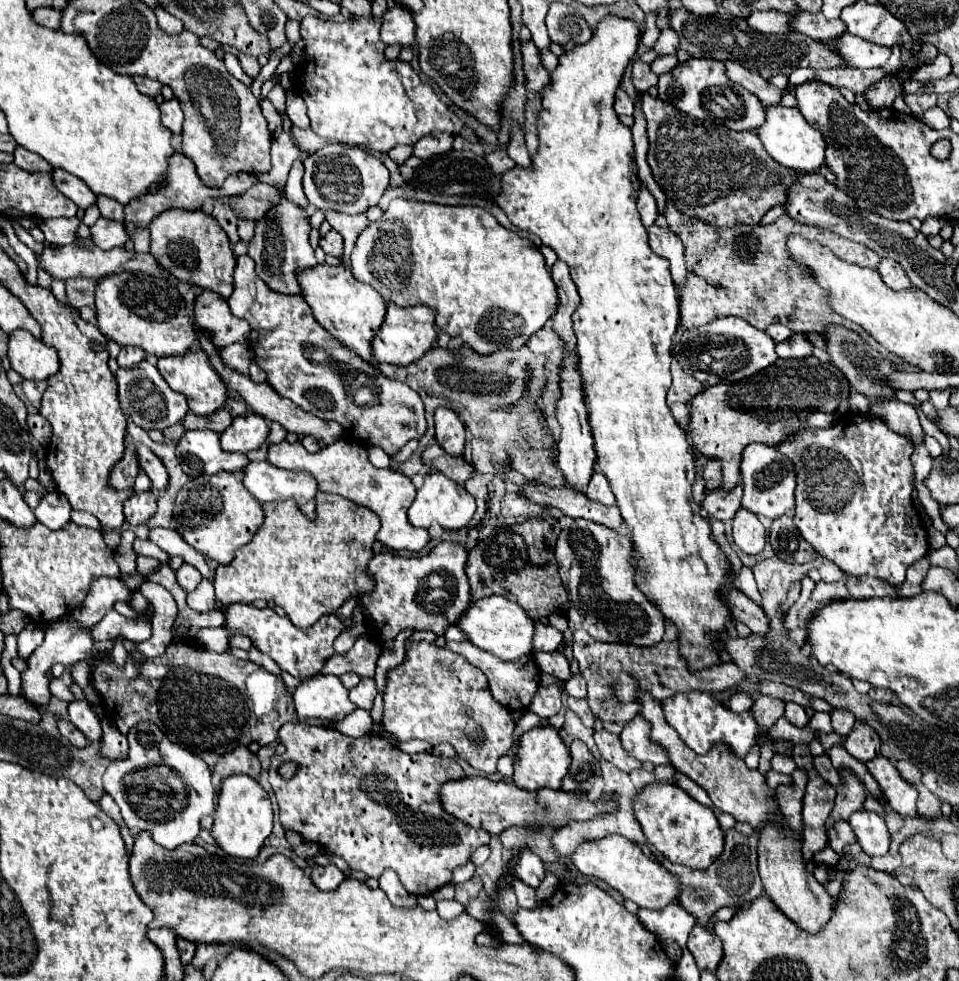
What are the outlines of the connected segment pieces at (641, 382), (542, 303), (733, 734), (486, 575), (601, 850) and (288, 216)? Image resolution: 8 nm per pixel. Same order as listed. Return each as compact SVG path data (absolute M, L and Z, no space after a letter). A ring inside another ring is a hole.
M606 16L590 42L560 56L558 68L550 74L552 82L542 92L542 112L538 118L540 150L532 156L530 168L516 166L502 174L502 192L496 202L516 228L536 234L544 246L552 248L556 256L570 266L570 276L580 294L580 304L572 320L586 388L584 402L590 414L588 420L598 464L632 532L632 558L638 566L638 586L656 602L660 612L678 626L680 654L692 670L700 670L720 662L714 642L720 638L720 632L724 632L724 622L732 616L722 604L718 588L730 582L730 564L712 540L710 526L700 516L700 506L692 500L692 484L696 478L694 450L690 450L684 432L666 406L672 360L670 348L678 328L680 308L668 262L656 256L646 242L648 232L636 210L638 166L632 134L612 108L622 72L636 50L638 26L632 20Z
M392 200L388 210L380 216L380 220L368 224L366 230L362 230L362 234L358 236L358 242L354 244L354 250L352 250L352 274L358 282L372 286L386 302L394 302L398 306L424 304L424 306L436 308L438 328L450 336L460 336L478 354L490 354L490 352L504 350L504 348L508 350L522 348L528 342L528 338L536 330L540 330L546 324L546 320L556 312L556 302L558 302L556 286L550 278L550 272L544 266L544 256L540 254L540 250L530 240L520 238L514 232L500 226L490 212L478 206L442 206L442 204L426 204L426 202L416 202L416 200Z
M692 690L690 694L674 694L674 698L664 698L660 702L662 702L662 710L666 714L666 722L680 734L684 744L688 748L692 748L696 754L708 754L708 750L714 744L722 742L724 746L730 748L732 754L736 754L738 758L744 758L748 754L748 750L756 744L760 726L754 718L752 710L734 714L730 708L726 708L718 700L714 700L710 694L702 694L700 690Z
M532 518L522 524L502 526L494 530L486 540L480 540L470 550L466 566L472 600L498 594L510 598L512 602L518 602L534 620L550 614L564 614L568 608L568 594L556 566L554 551L558 534L558 520Z
M618 834L580 844L572 854L572 860L582 874L596 876L598 880L606 882L610 888L618 890L626 900L636 902L640 908L662 910L664 906L676 902L682 894L682 882L674 872L664 868L660 862L644 856L638 844Z
M280 192L280 198L282 198L282 204L274 206L274 210L270 210L266 218L262 218L256 224L256 234L248 244L248 256L256 262L256 274L266 282L270 290L280 294L302 296L302 288L298 284L298 272L318 266L314 250L308 242L308 234L310 234L308 214L296 204L288 202L282 192ZM284 246L286 246L286 252L284 252Z

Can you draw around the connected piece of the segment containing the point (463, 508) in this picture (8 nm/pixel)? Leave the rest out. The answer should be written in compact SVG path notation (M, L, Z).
M432 470L426 474L424 486L418 490L416 500L408 508L408 520L412 526L420 526L420 528L430 528L432 524L440 524L444 530L460 530L470 522L474 510L476 504L472 494L468 494L462 486L458 486L454 480L446 478L444 474Z

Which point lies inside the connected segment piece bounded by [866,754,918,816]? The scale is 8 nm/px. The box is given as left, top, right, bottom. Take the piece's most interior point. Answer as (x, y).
(900, 795)

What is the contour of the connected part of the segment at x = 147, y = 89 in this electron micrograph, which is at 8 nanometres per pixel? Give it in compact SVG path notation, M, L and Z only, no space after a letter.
M136 76L136 78L134 78L134 82L136 82L138 90L140 90L142 94L150 96L150 98L156 98L156 96L160 94L160 90L162 90L162 84L158 84L156 80L150 80L150 78L142 78L142 76Z

